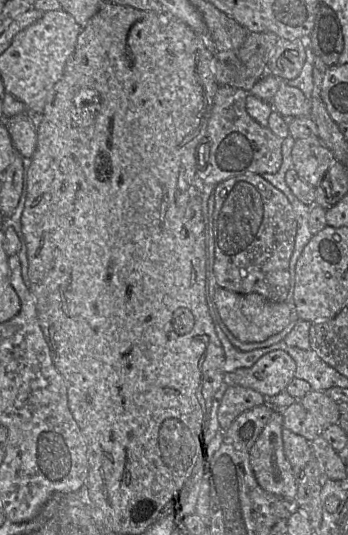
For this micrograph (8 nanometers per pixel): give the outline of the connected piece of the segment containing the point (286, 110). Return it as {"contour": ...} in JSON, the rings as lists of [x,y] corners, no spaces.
{"contour":[[[283,84],[271,101],[283,118],[311,117],[311,100],[297,87]]]}

